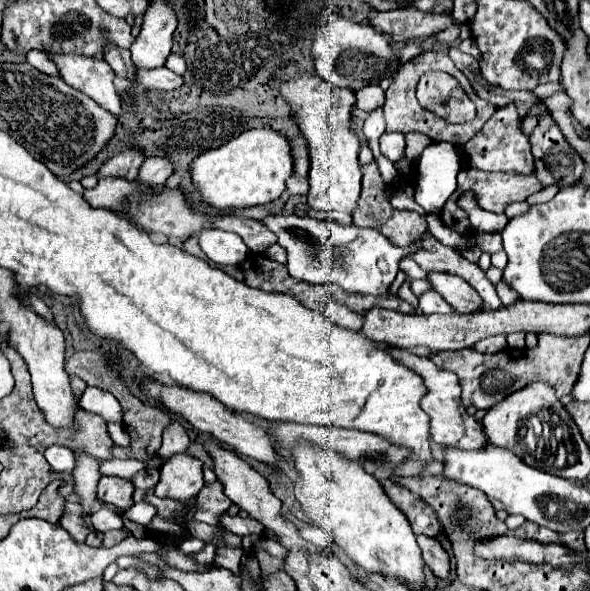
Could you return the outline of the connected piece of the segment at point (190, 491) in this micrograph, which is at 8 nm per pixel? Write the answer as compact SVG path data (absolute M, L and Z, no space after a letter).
M181 454L173 456L173 460L161 466L161 478L159 484L155 486L155 496L171 498L187 506L189 500L197 498L203 486L205 480L203 480L201 462L197 458Z

